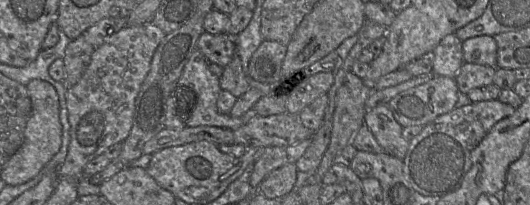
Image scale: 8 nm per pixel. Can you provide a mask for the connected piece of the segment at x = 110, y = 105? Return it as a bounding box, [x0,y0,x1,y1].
[57,22,166,186]

